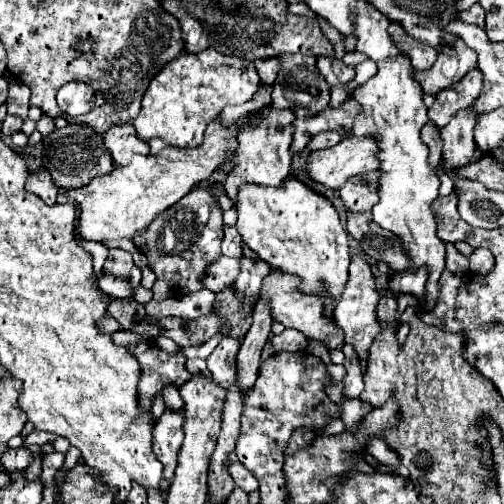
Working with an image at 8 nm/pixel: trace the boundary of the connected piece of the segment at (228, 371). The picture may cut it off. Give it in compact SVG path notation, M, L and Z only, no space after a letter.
M223 338L221 344L207 358L207 366L213 374L213 380L223 388L233 384L237 378L237 350L239 340Z

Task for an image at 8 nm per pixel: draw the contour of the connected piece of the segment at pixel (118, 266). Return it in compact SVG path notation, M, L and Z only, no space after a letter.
M113 248L113 250L109 250L109 256L107 256L107 260L105 260L103 270L105 270L105 274L109 274L109 276L127 280L133 266L135 266L135 262L133 262L133 258L131 258L129 252L125 252L125 250L121 250L121 248Z

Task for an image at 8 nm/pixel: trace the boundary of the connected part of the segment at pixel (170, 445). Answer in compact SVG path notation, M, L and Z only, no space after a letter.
M167 408L157 420L153 430L153 452L157 454L157 458L161 458L161 462L165 462L165 474L163 474L163 486L161 486L163 492L169 488L173 480L177 454L183 442L183 422L185 422L183 410Z

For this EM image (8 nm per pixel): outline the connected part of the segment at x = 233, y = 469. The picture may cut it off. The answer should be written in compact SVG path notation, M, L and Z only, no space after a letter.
M239 462L229 464L229 474L233 476L235 486L243 488L245 492L257 492L257 478L245 466L241 466Z

